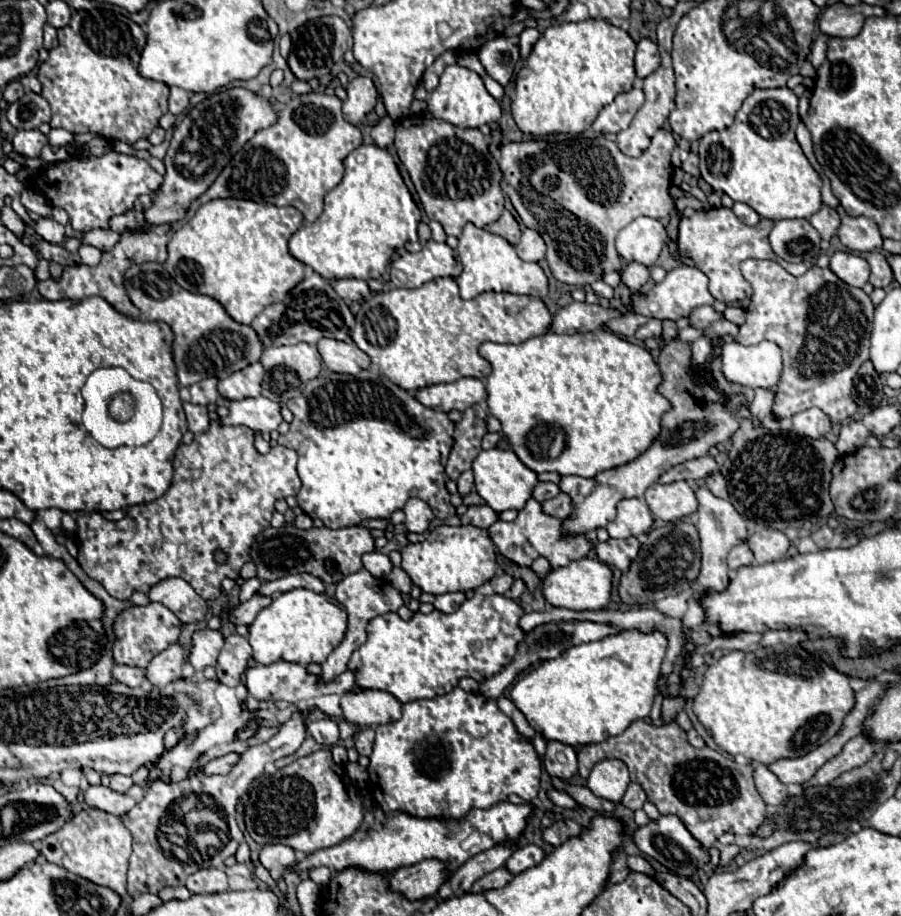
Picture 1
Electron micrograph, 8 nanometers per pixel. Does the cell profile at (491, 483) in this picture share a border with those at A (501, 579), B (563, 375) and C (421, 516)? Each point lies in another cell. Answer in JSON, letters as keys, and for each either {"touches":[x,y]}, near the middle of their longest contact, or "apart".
{"A":"apart","B":{"touches":[523,462]},"C":"apart"}

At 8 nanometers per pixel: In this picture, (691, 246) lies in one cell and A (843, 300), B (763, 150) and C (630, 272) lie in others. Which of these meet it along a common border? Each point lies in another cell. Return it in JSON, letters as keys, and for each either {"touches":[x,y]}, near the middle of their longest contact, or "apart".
{"A":{"touches":[764,259]},"B":{"touches":[767,218]},"C":"apart"}

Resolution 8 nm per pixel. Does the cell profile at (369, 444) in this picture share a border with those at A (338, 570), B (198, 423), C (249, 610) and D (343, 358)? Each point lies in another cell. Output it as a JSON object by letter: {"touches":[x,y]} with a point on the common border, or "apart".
{"A":{"touches":[340,528]},"B":"apart","C":"apart","D":{"touches":[348,374]}}

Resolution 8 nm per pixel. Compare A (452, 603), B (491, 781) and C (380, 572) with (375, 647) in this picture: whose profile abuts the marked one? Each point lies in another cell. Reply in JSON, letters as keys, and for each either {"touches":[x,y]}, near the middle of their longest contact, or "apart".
{"A":{"touches":[451,612]},"B":{"touches":[432,697]},"C":"apart"}

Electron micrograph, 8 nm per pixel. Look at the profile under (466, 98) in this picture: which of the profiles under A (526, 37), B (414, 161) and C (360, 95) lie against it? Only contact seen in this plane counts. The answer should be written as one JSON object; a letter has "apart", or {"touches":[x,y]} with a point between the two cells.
{"A":"apart","B":{"touches":[455,124]},"C":"apart"}

